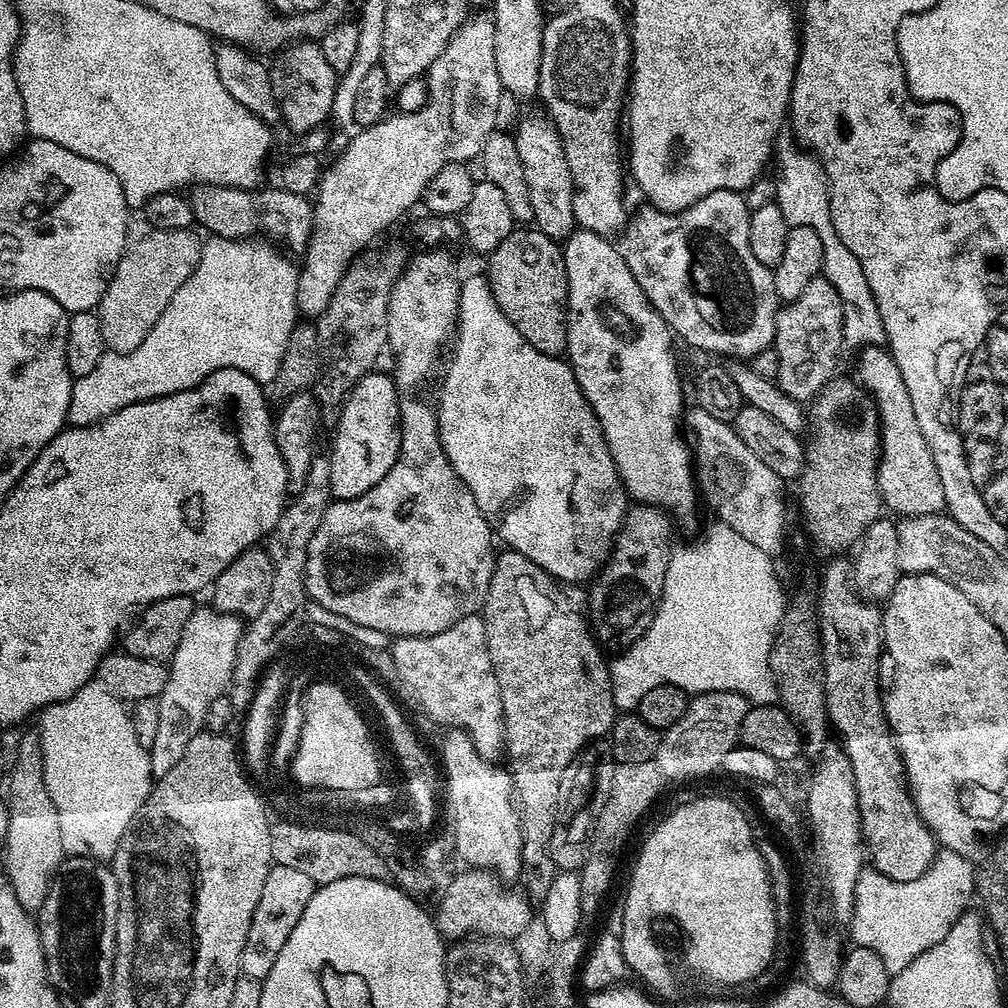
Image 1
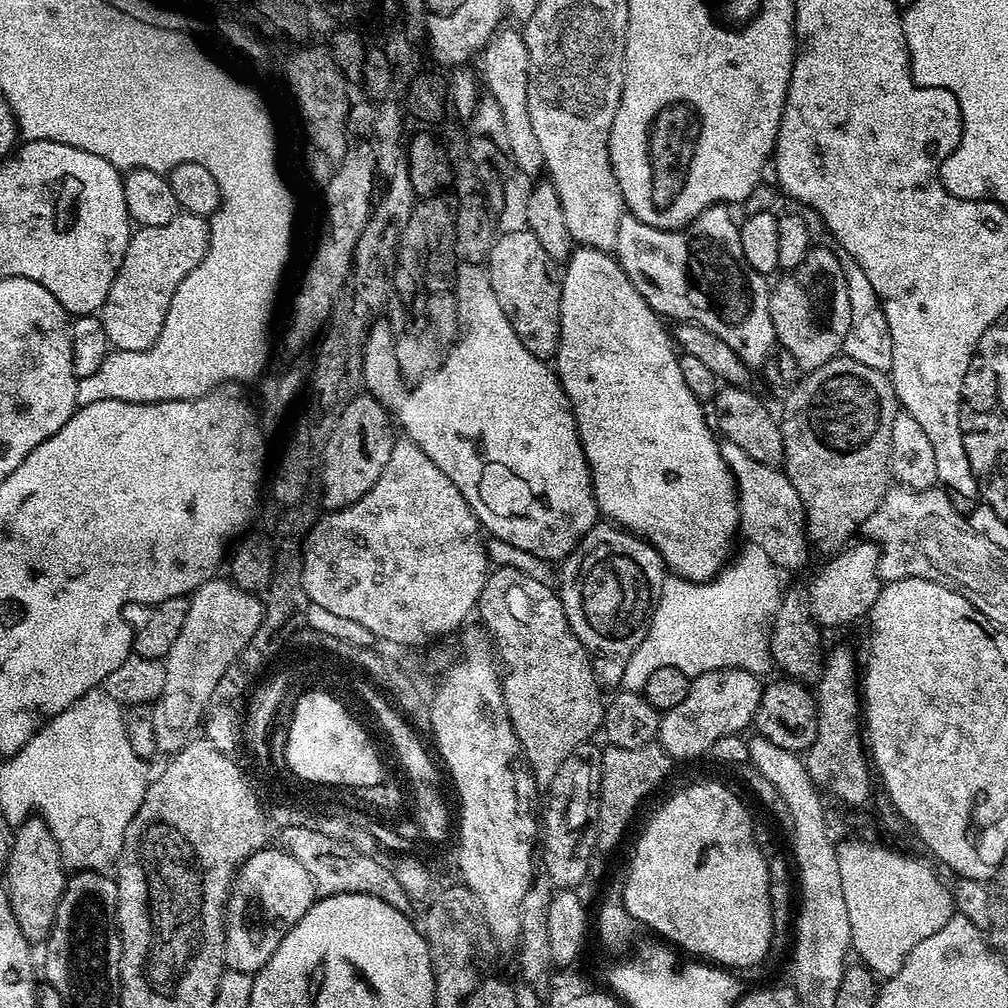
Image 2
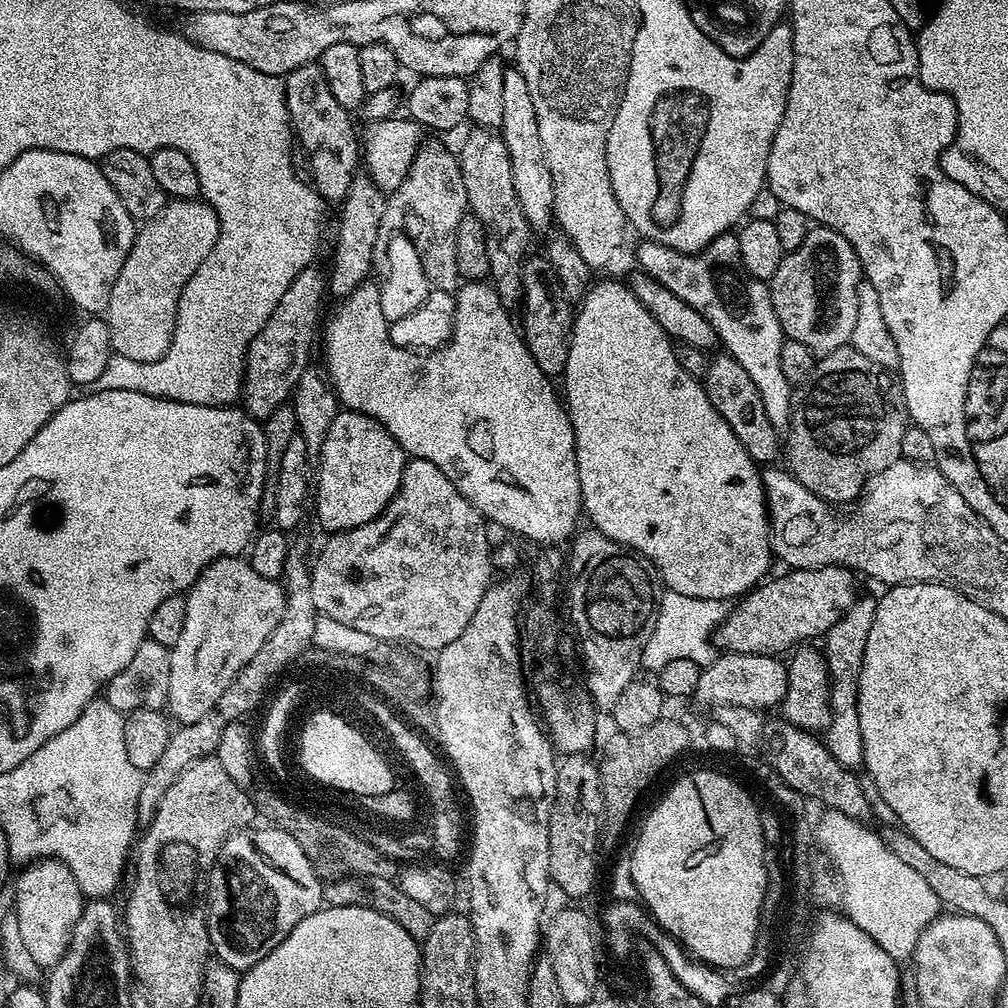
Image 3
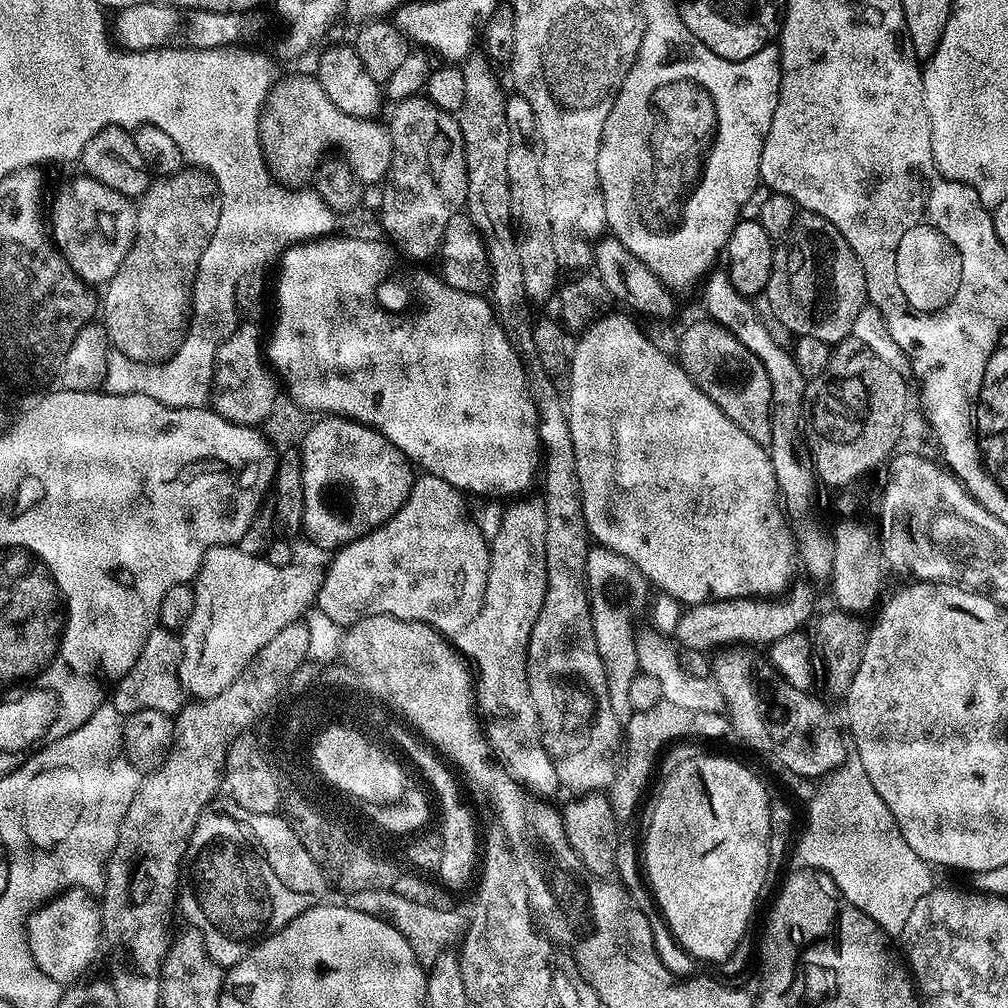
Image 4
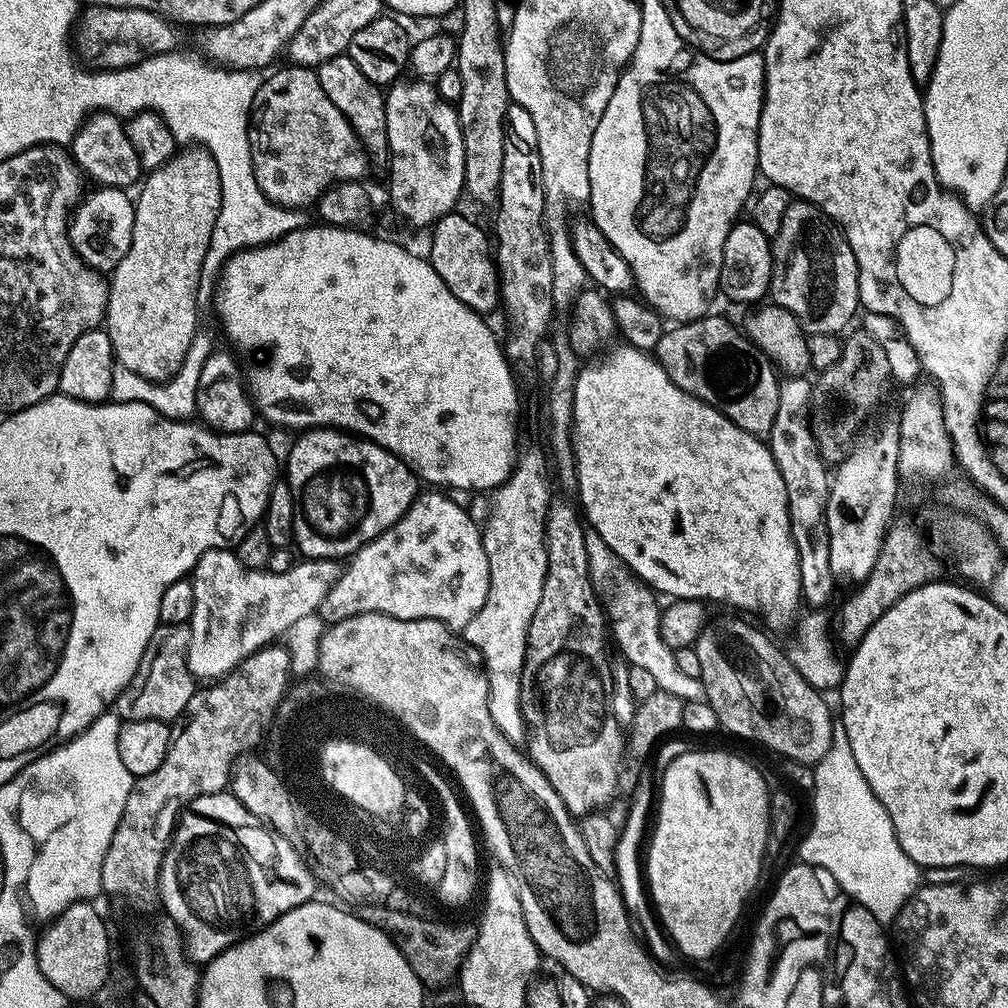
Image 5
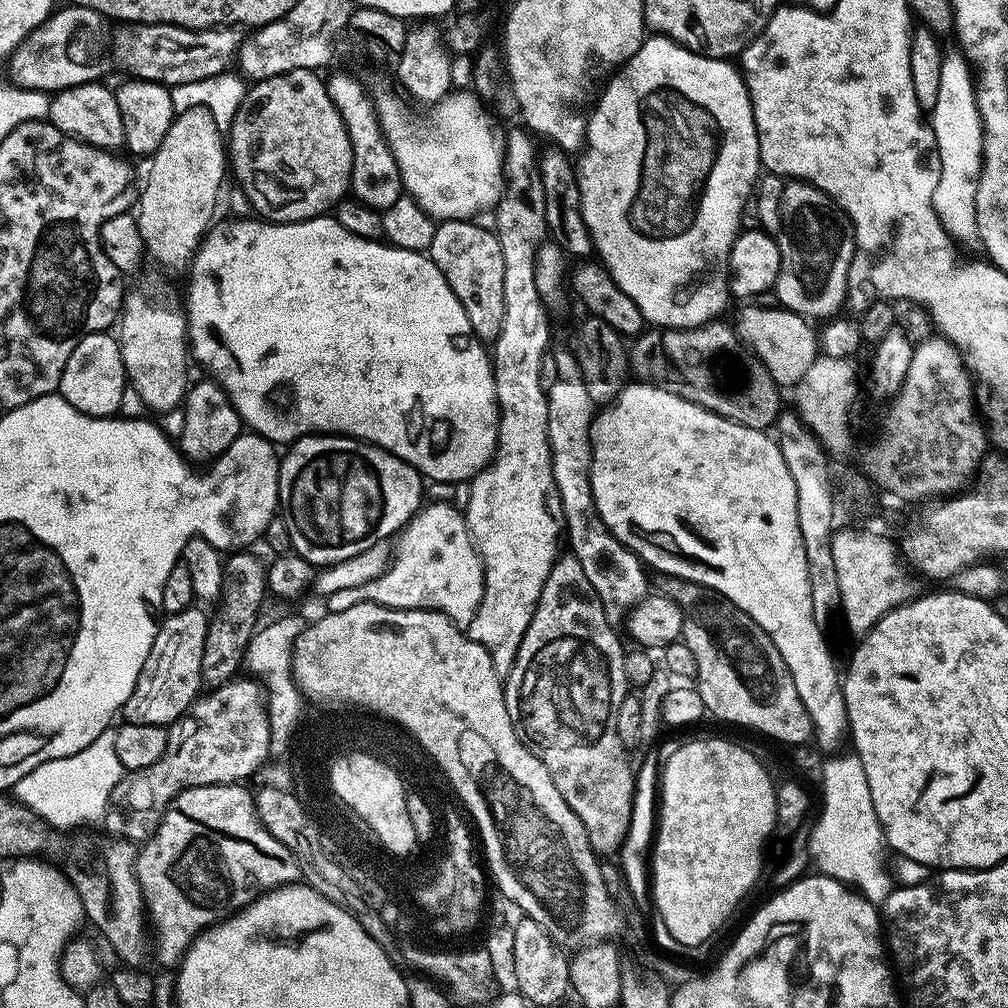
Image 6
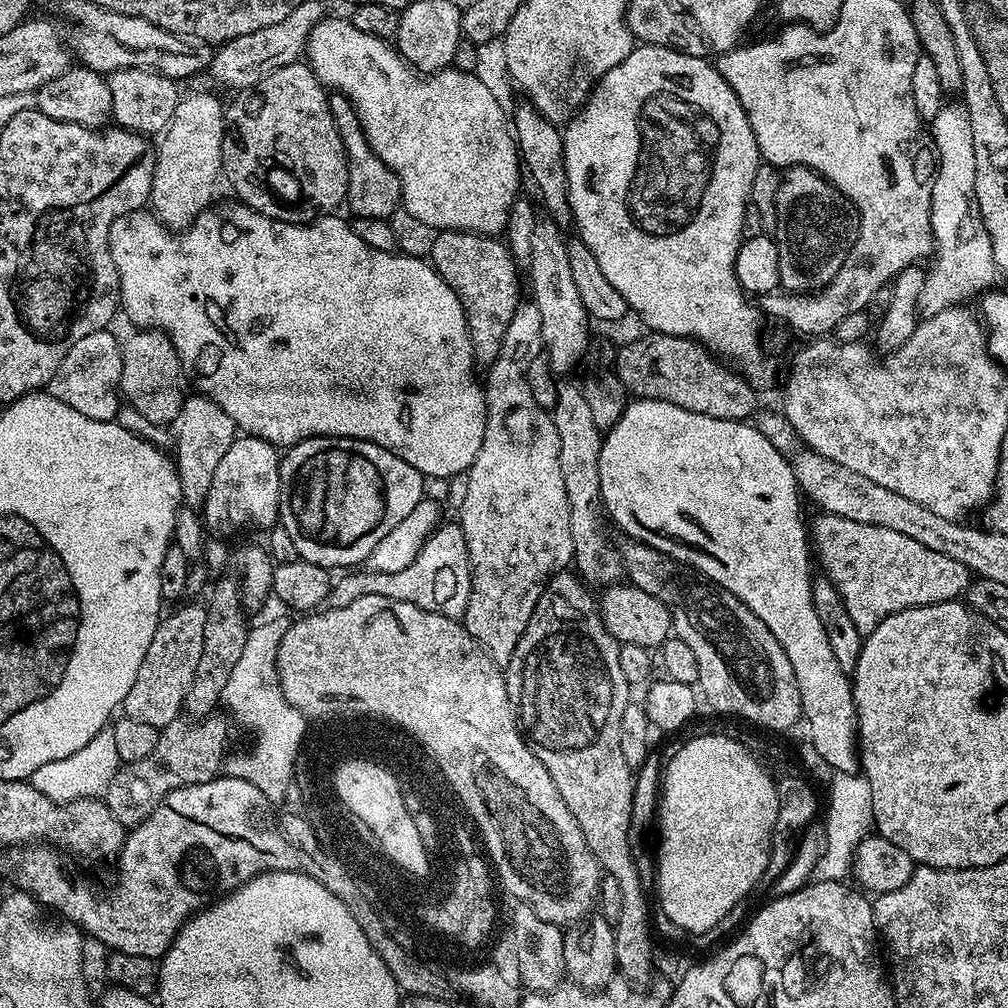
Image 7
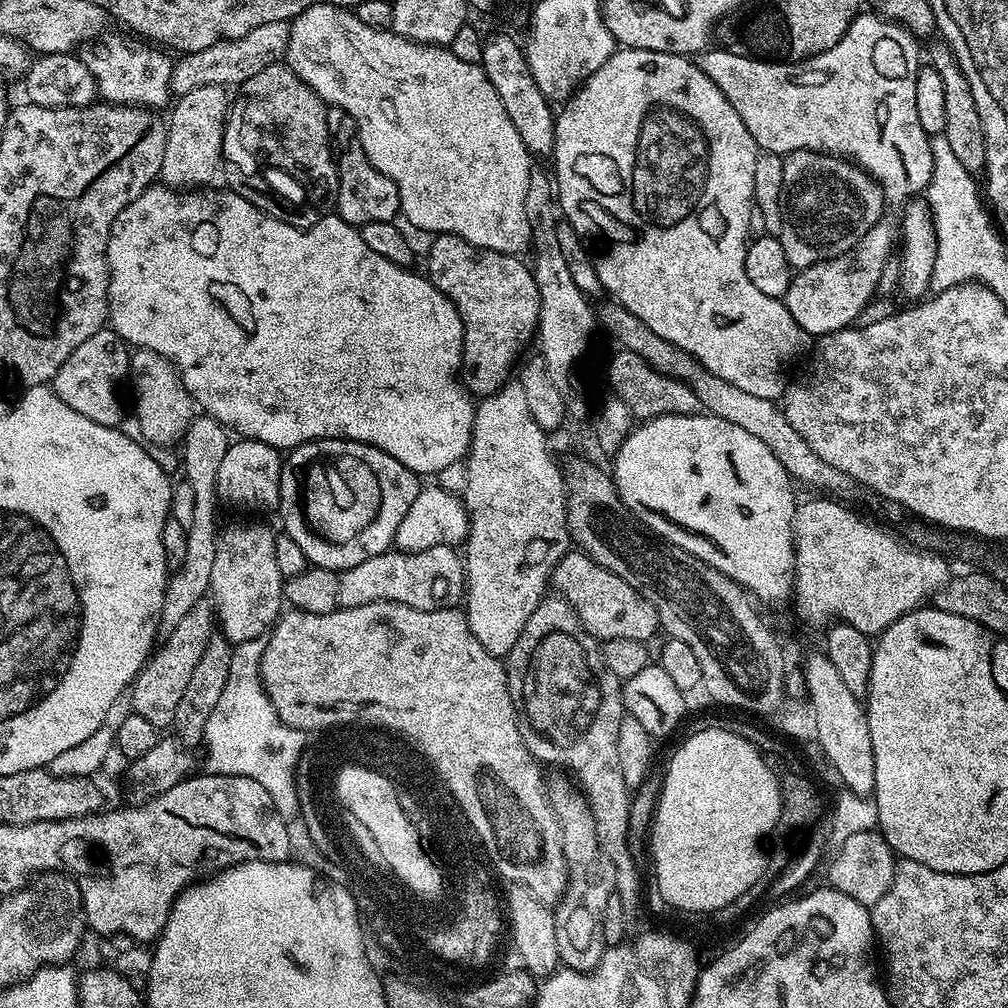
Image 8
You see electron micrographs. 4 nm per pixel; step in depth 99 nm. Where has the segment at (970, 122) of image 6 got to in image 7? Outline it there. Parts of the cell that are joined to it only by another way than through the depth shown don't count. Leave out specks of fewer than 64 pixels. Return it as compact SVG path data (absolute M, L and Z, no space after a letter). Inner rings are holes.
M946 106L938 118L930 121L930 135L936 142L936 154L942 165L934 182L930 206L934 256L937 260L932 272L930 268L924 277L920 304L929 304L932 312L959 305L967 296L983 294L998 280L994 246L986 226L978 222L978 212L974 207L976 162L972 158L972 134L965 113L957 108Z

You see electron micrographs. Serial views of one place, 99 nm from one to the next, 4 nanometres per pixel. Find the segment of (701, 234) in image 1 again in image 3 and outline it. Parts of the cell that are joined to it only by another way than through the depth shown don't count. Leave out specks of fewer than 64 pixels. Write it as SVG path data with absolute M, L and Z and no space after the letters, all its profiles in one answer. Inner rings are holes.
M725 234L715 236L701 252L682 253L670 246L662 246L653 240L644 240L636 248L636 260L639 271L645 272L647 276L653 276L658 283L666 286L670 294L678 294L682 302L694 306L710 326L714 326L717 341L725 344L727 355L734 359L750 374L754 386L758 386L760 397L764 399L766 418L770 418L770 426L778 430L787 429L792 417L792 397L794 386L787 380L782 372L781 353L786 339L782 326L778 322L778 314L774 314L774 302L768 289L768 284L763 280L754 278L744 268L742 254L738 250L738 235Z

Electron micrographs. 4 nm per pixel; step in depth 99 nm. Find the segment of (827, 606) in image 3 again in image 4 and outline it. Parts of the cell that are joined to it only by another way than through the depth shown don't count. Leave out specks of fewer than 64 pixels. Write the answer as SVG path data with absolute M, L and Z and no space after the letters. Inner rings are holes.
M793 583L788 591L775 598L757 598L755 596L739 596L733 600L711 599L707 604L694 604L685 607L680 613L680 621L676 623L674 640L681 649L689 648L699 652L711 653L725 646L771 646L790 634L801 631L808 619L813 619L812 611L816 608L816 592L813 585Z

